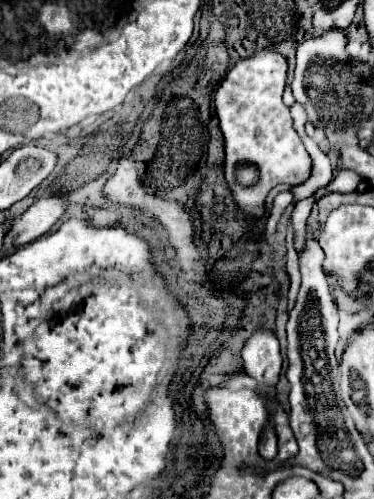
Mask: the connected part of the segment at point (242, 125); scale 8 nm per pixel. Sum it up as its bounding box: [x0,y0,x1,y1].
[215,49,311,221]

